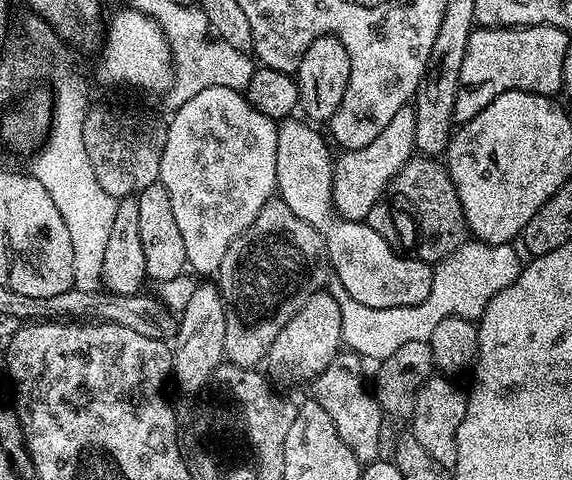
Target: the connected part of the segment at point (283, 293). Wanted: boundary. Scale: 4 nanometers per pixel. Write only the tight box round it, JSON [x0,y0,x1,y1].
[217,198,329,368]

